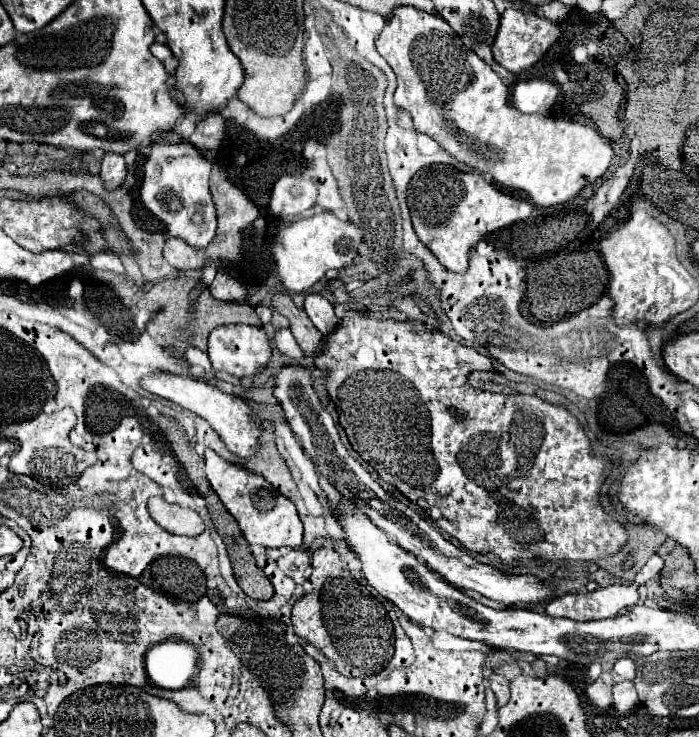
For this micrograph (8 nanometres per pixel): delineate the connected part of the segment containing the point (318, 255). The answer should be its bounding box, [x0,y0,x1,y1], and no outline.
[270,211,364,293]

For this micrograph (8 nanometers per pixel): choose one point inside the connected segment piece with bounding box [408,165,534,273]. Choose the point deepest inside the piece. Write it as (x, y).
(451, 211)

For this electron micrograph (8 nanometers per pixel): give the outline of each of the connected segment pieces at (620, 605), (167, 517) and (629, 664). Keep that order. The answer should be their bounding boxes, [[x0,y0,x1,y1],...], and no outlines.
[[546,585,636,621],[148,497,204,537],[612,657,634,679]]

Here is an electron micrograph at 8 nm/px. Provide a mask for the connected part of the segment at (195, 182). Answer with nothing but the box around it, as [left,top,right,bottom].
[140,133,218,249]

